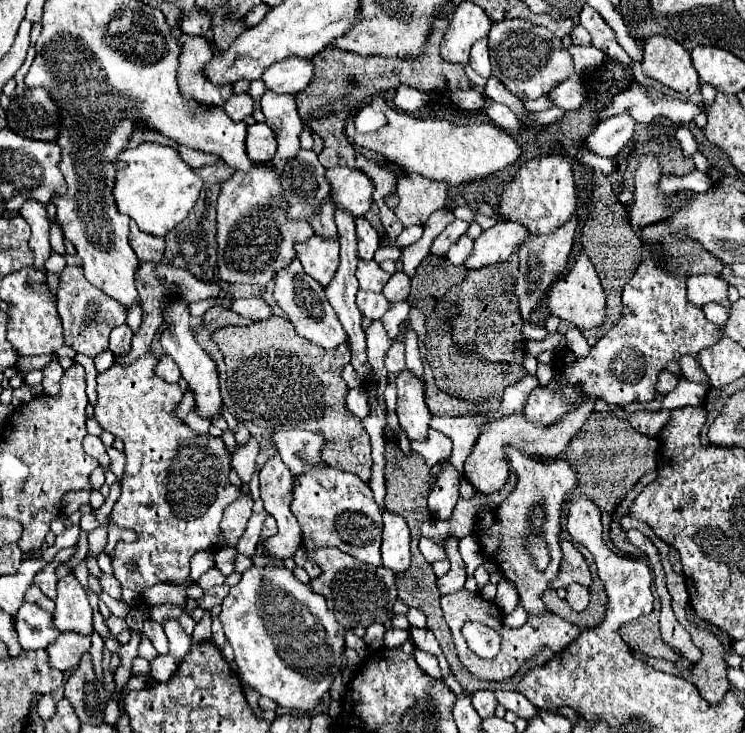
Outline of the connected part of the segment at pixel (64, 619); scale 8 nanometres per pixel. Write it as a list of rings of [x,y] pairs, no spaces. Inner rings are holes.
[[[67,573],[57,583],[57,609],[53,615],[55,627],[59,631],[79,631],[89,635],[93,631],[91,607],[83,585],[75,573]]]

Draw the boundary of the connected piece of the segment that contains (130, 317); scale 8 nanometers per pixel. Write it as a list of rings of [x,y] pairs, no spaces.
[[[133,305],[133,309],[127,309],[127,321],[125,321],[133,331],[139,329],[141,325],[141,307]]]

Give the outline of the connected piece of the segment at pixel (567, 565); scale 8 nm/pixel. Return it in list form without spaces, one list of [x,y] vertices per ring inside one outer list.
[[[561,541],[561,545],[563,545],[563,563],[559,569],[559,577],[551,581],[549,587],[559,589],[559,587],[569,587],[571,583],[581,583],[589,587],[593,579],[591,579],[591,571],[585,557],[569,541]]]

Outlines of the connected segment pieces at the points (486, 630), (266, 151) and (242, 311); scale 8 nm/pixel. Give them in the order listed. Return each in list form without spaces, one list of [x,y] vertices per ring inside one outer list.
[[[465,623],[463,635],[469,643],[469,649],[483,659],[495,659],[501,651],[501,633],[493,627],[481,623]]]
[[[255,123],[247,127],[247,155],[253,161],[271,161],[277,151],[277,139],[273,137],[273,129],[267,123]]]
[[[261,297],[235,299],[233,305],[231,305],[231,311],[239,313],[241,317],[245,317],[249,321],[263,321],[263,319],[271,317],[271,309],[269,309],[269,305]]]

